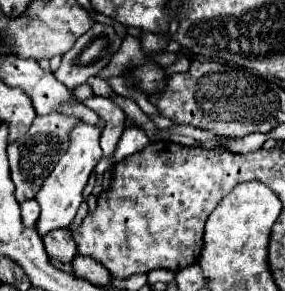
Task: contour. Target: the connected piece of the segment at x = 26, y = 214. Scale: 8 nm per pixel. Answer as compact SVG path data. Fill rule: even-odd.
M28 199L28 201L20 203L20 207L22 207L22 221L24 221L24 225L34 227L36 217L40 215L40 207L36 205L36 201L34 199Z

